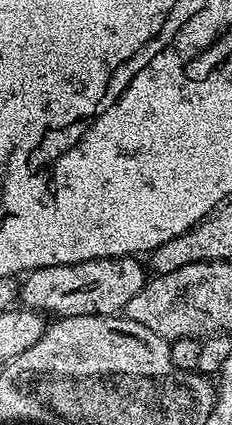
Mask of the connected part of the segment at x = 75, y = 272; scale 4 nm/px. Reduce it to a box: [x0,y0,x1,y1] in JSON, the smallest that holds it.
[19,256,146,318]

